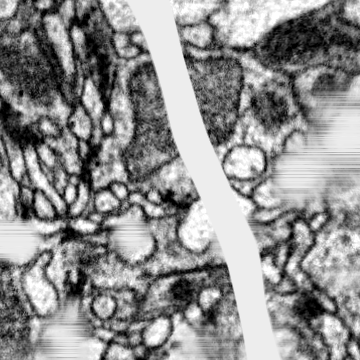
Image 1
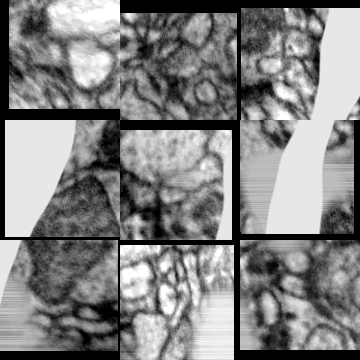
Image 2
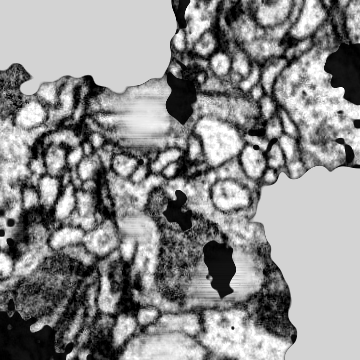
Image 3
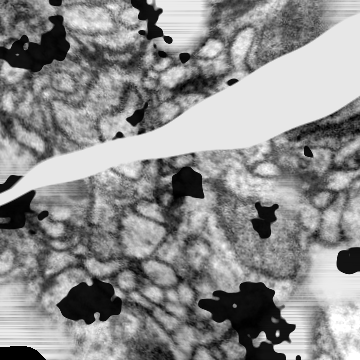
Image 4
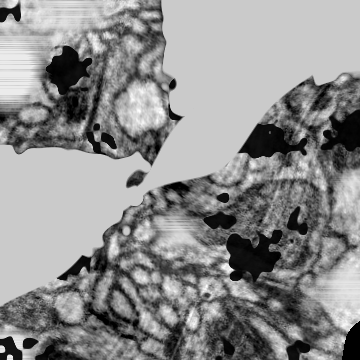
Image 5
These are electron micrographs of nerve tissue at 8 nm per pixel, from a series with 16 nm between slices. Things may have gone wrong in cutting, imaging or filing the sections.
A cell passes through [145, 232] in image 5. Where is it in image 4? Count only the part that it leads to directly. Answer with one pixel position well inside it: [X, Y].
[168, 110]

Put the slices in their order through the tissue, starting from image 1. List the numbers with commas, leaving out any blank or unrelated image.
1, 5, 2, 3, 4

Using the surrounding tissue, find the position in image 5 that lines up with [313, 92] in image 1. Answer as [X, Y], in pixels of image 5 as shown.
[312, 108]

